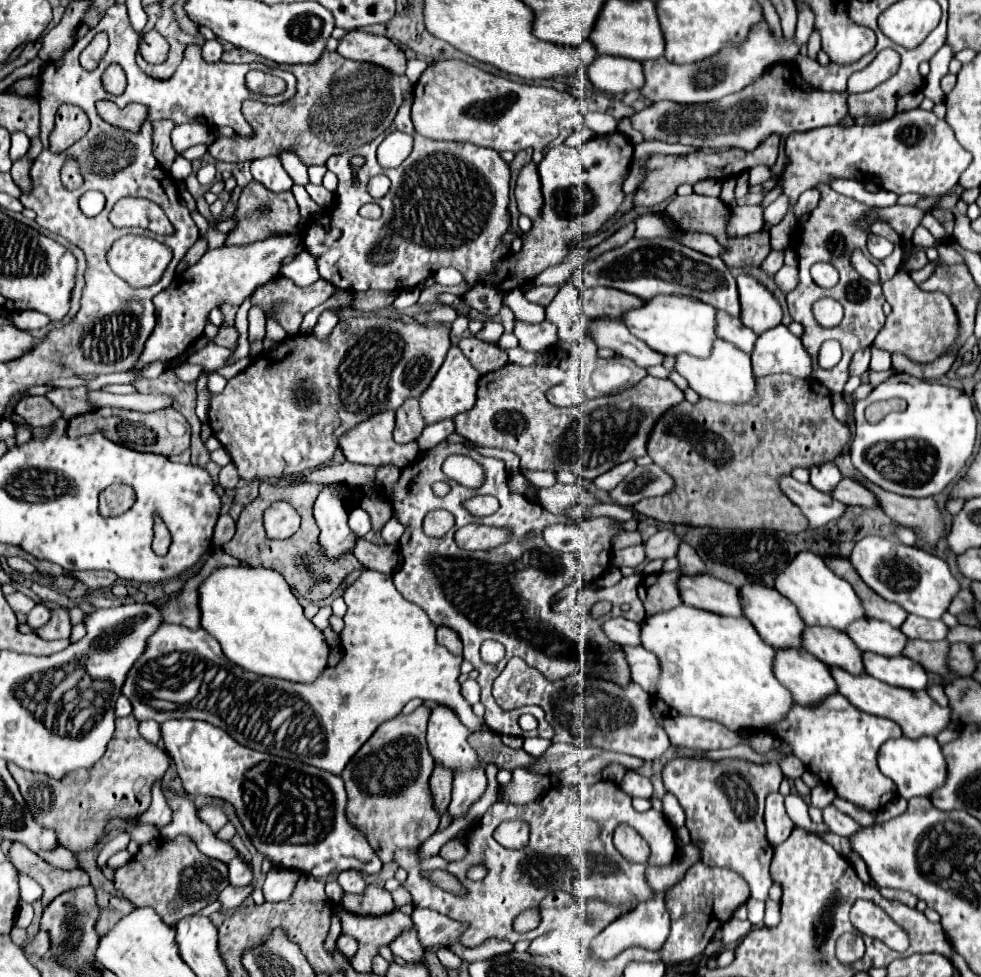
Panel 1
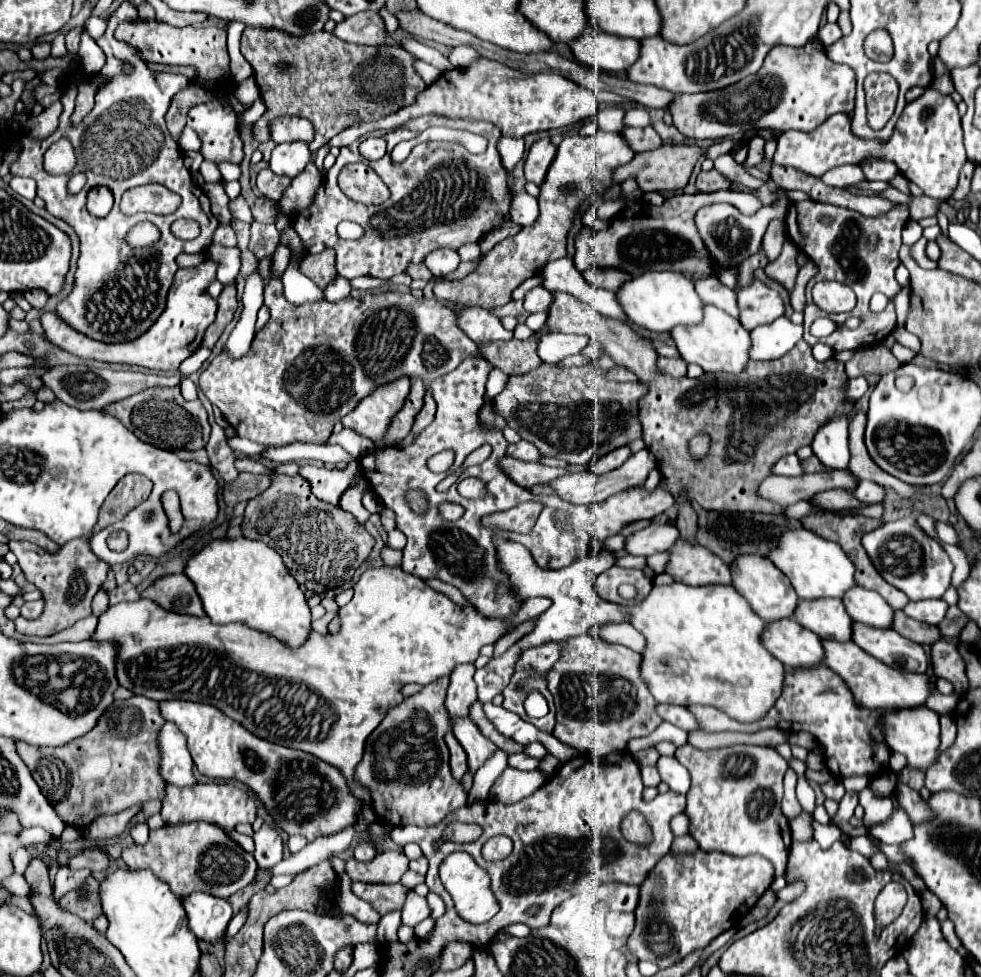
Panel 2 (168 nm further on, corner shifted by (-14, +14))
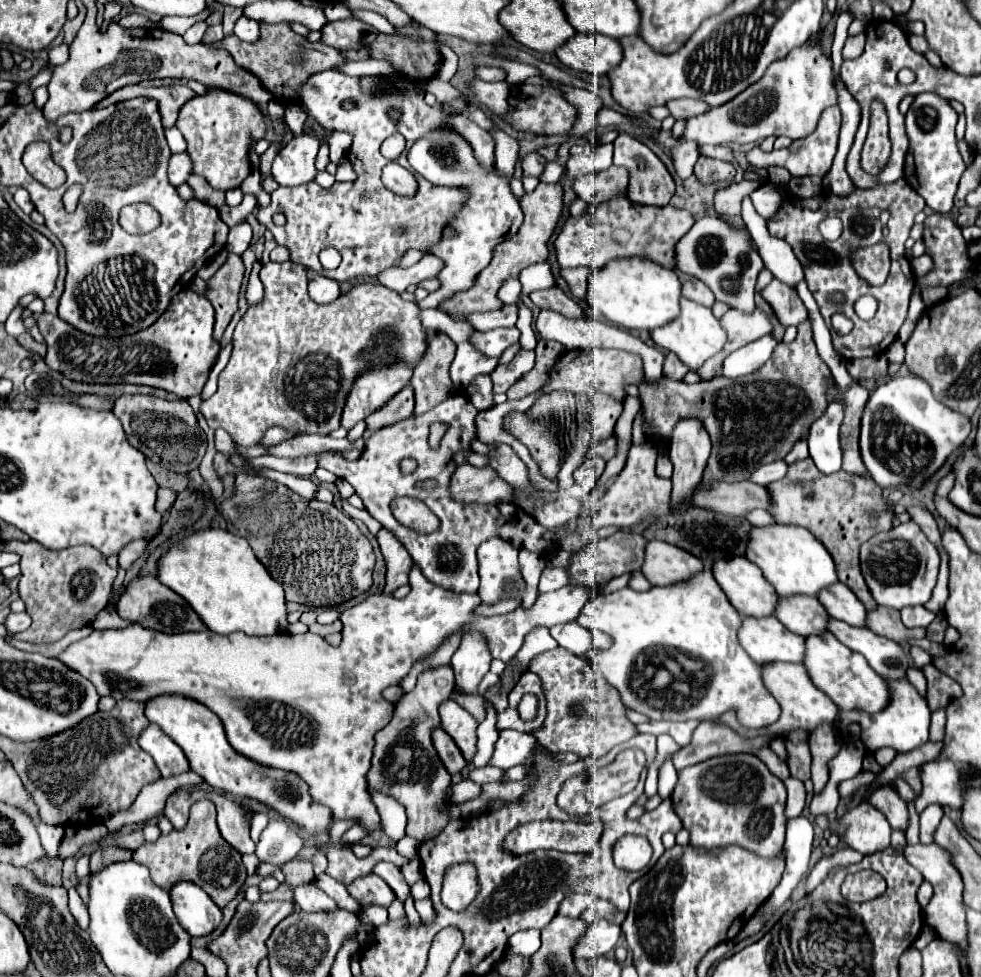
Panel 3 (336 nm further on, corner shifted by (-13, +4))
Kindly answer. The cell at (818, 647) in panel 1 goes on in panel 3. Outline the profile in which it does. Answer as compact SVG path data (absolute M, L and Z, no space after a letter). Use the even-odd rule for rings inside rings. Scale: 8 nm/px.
M791 596L789 600L781 598L775 616L787 630L805 638L811 634L821 636L829 630L827 610L811 596Z

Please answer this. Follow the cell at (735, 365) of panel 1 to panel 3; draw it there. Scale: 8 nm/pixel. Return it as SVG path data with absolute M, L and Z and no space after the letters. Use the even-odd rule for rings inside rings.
M681 298L681 316L677 320L673 320L673 324L667 324L665 328L657 328L657 332L651 332L651 338L665 352L677 354L677 358L689 370L697 372L705 364L705 360L713 358L719 352L723 352L723 346L727 342L727 332L721 328L719 320L711 314L709 308L705 308L701 304L693 304L691 300Z

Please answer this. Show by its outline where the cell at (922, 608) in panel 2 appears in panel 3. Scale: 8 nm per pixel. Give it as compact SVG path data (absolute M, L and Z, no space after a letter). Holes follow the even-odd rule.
M913 606L913 608L901 610L901 620L909 628L917 628L917 626L927 628L935 620L935 614L929 612L925 606Z

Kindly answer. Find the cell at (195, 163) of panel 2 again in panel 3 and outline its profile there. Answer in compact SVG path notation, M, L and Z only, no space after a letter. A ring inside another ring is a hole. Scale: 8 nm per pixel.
M173 154L169 160L169 182L181 186L193 174L193 160L187 154Z

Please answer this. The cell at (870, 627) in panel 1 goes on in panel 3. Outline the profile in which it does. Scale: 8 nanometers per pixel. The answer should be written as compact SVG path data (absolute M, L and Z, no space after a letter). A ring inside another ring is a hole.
M833 584L833 588L821 592L819 600L821 604L825 604L825 610L835 620L843 620L851 626L867 626L867 610L845 584Z

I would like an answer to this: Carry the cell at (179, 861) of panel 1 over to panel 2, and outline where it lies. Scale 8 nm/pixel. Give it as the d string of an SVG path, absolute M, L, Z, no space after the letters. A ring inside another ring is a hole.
M186 822L178 826L166 824L160 830L152 830L146 844L134 844L130 848L124 848L122 860L132 870L152 870L172 888L178 898L184 898L190 892L208 892L216 898L228 898L248 886L258 870L252 854L242 850L216 824L208 822Z

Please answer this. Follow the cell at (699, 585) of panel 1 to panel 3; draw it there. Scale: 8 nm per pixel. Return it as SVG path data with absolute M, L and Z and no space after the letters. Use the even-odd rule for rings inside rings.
M651 540L647 544L641 572L653 586L671 586L677 582L687 582L695 574L703 572L703 562L673 544Z

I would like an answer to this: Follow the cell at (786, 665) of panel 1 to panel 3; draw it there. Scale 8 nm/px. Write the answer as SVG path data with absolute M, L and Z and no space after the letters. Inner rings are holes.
M767 616L761 620L745 618L743 628L739 628L739 642L745 648L745 652L755 660L757 664L769 664L769 662L803 662L805 658L805 638L789 632L775 616Z

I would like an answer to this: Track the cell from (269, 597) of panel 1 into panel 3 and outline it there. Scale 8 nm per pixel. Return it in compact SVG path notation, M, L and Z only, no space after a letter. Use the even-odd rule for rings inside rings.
M211 528L197 532L183 542L175 544L169 548L167 554L161 556L159 560L159 576L157 576L165 586L171 590L179 592L191 608L199 614L199 618L205 622L205 626L211 632L217 634L229 634L229 632L245 632L249 636L273 636L287 626L287 604L285 604L285 592L279 582L265 570L265 566L257 560L253 554L251 546L247 544L245 538L235 536L231 532Z

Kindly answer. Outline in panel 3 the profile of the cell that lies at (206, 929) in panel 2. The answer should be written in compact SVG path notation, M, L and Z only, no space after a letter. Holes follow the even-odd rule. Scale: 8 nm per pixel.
M175 884L171 900L179 924L191 936L207 936L223 920L221 908L217 908L217 904L213 904L213 900L205 892L201 892L201 888L197 888L197 884Z

